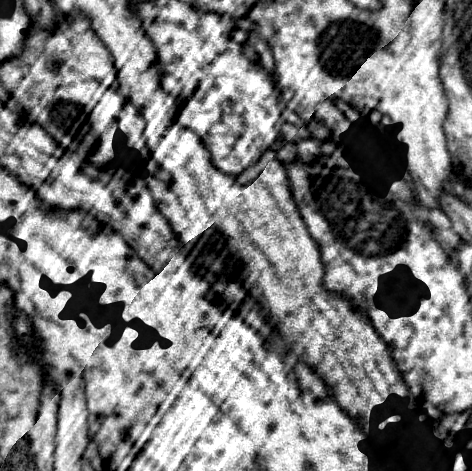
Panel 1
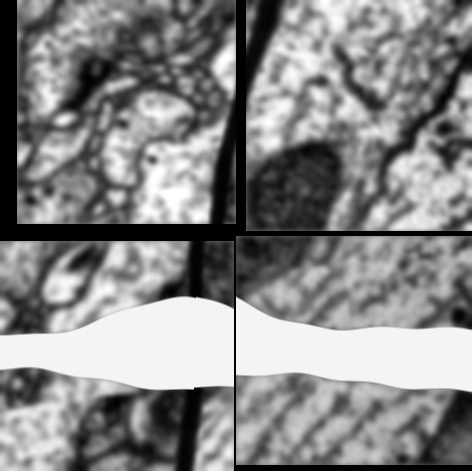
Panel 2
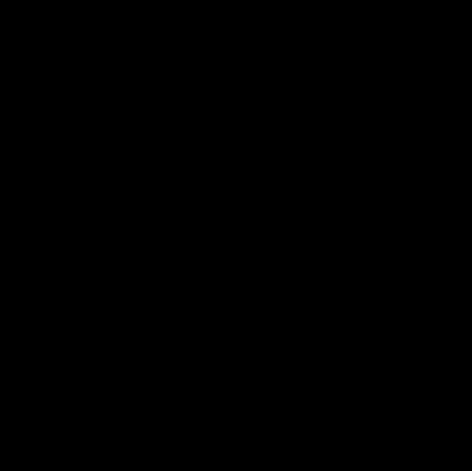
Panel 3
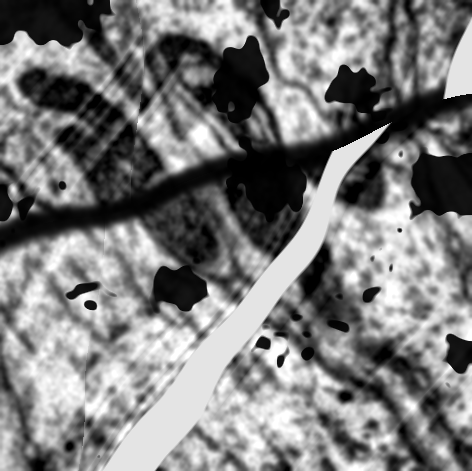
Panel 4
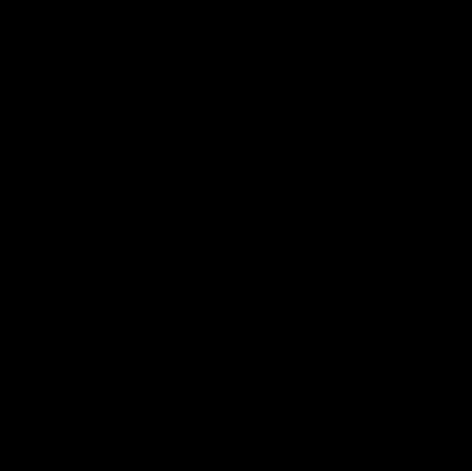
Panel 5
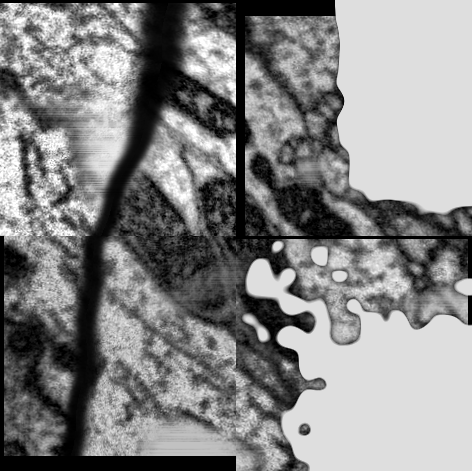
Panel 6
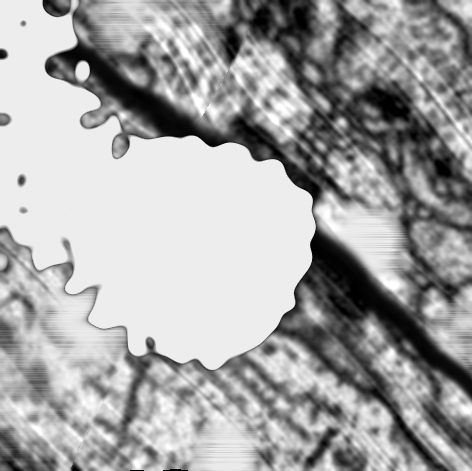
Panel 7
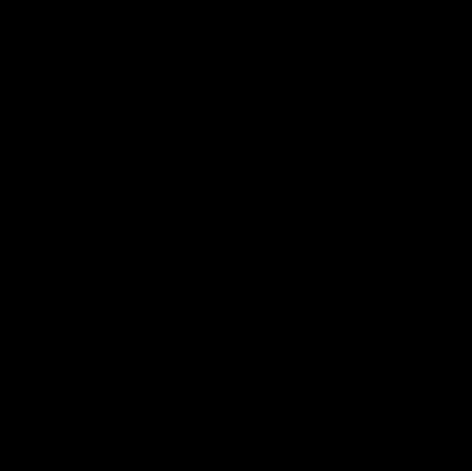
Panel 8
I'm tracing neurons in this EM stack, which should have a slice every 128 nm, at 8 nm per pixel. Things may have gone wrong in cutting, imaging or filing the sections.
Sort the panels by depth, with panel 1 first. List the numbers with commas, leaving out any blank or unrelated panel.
1, 4, 6, 7, 2

